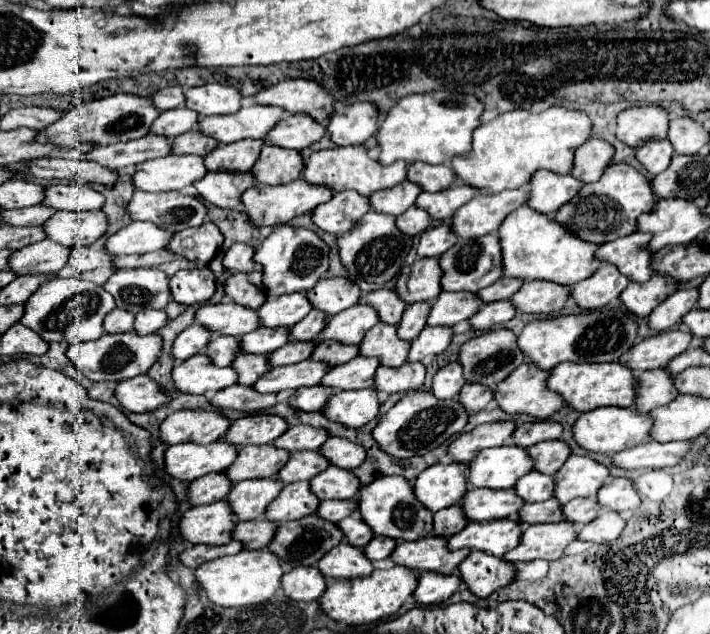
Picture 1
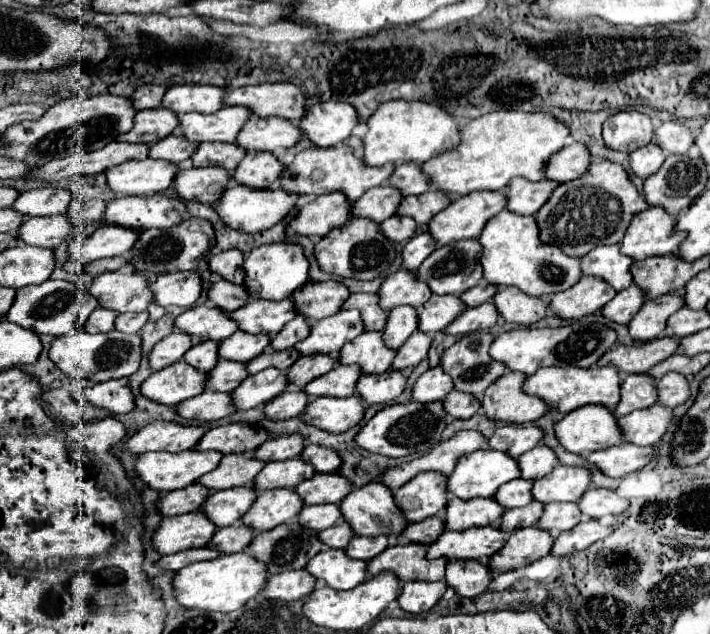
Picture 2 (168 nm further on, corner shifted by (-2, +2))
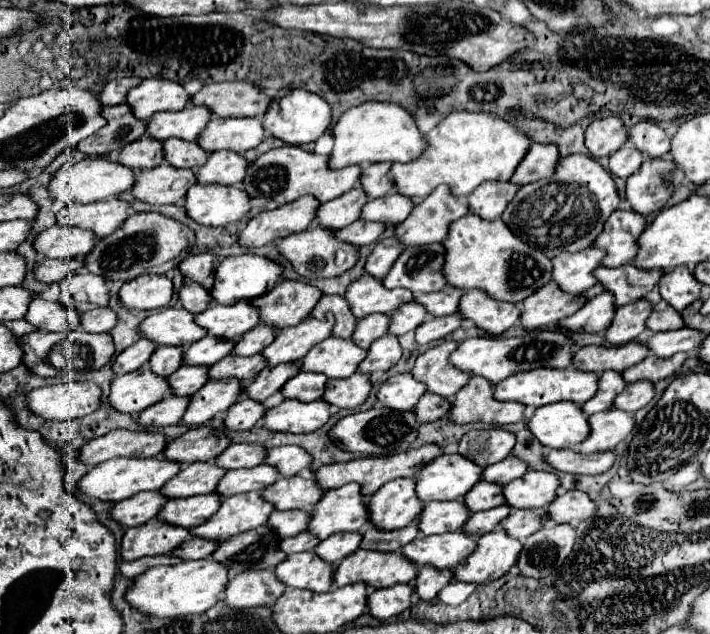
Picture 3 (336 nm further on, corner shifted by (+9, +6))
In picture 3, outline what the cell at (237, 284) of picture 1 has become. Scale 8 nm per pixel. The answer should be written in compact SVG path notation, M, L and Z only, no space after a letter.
M184 284L182 290L178 292L178 298L182 302L182 308L192 312L192 314L200 314L202 310L206 310L208 306L212 306L212 296L208 290L200 288L200 284Z

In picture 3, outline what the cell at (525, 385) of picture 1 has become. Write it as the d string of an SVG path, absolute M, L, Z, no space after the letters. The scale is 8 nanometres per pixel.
M472 376L468 384L450 402L450 416L456 424L512 424L524 418L524 406L520 402L498 402L492 398L494 388L484 378Z

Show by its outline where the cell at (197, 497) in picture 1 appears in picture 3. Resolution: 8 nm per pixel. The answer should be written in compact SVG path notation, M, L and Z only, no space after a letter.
M140 492L128 500L120 500L114 506L110 506L110 518L116 520L124 528L134 528L142 526L144 522L152 520L160 508L168 502L160 492Z

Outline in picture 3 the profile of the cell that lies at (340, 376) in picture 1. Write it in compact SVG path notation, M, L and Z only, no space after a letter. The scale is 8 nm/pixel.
M298 372L282 386L282 396L286 400L300 400L300 402L314 402L320 400L324 394L326 378L324 374L314 372Z

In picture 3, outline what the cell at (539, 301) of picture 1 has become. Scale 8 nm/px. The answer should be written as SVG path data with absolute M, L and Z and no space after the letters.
M482 290L464 292L458 302L458 314L464 320L472 320L476 328L482 328L490 336L500 336L520 318L520 310L514 304L492 300Z

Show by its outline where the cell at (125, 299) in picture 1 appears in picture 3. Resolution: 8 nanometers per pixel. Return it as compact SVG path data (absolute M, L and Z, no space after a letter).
M74 272L60 282L60 304L68 310L88 312L108 306L106 280L90 272Z

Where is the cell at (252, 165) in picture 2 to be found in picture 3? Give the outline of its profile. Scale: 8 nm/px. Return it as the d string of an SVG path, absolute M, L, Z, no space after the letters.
M232 150L212 152L200 170L196 170L198 184L222 184L232 186L238 184L232 178L244 178L246 160L240 154L232 154Z

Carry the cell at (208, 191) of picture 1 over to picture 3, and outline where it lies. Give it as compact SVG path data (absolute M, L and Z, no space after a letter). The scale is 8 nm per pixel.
M162 162L152 170L134 172L132 194L148 204L182 204L192 184L196 184L192 170L178 170Z

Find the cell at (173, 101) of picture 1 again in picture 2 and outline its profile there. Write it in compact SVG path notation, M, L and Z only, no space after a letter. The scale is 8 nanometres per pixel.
M145 84L145 86L139 86L135 92L133 92L133 102L135 102L135 108L137 110L145 110L145 108L159 108L161 102L163 102L163 94L167 92L167 86L159 86L159 84Z

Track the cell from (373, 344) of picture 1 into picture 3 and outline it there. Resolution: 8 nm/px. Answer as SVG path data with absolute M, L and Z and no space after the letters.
M326 338L316 344L304 358L304 372L320 372L328 378L348 378L356 372L356 366L364 360L366 350L358 348L352 340L344 338Z

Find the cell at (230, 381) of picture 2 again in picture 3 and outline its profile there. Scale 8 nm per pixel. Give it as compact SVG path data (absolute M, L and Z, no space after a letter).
M186 364L180 366L180 370L166 376L170 392L174 396L192 396L208 382L206 372L208 372L206 366L186 366Z

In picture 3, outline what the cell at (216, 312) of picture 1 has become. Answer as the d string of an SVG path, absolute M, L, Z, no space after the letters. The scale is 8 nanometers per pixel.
M164 308L164 310L144 318L138 324L138 330L140 330L140 336L152 340L156 346L190 346L192 342L196 342L196 340L206 336L204 328L200 328L194 322L194 314L186 312L184 308Z

